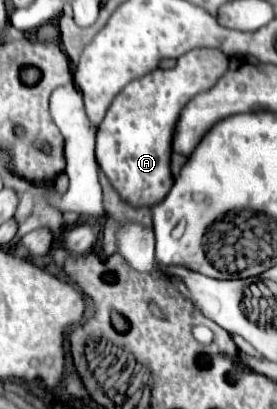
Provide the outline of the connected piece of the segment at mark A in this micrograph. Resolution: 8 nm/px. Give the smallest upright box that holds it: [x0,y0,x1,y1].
[96,48,228,208]

